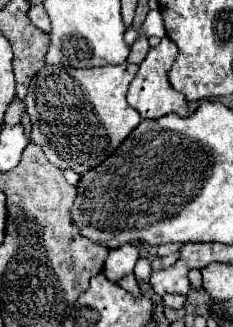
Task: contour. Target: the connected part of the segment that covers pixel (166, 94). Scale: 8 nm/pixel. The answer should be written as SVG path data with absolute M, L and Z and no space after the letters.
M167 37L161 39L161 43L157 47L153 47L145 61L139 65L139 71L135 75L135 79L131 81L129 85L129 91L127 91L127 101L133 109L139 111L139 115L143 119L159 119L159 117L165 117L169 113L177 113L177 115L187 115L189 109L187 109L187 99L175 91L171 85L169 85L169 79L167 79L167 71L171 69L173 61L177 57L177 47L173 45L173 41L169 41Z

